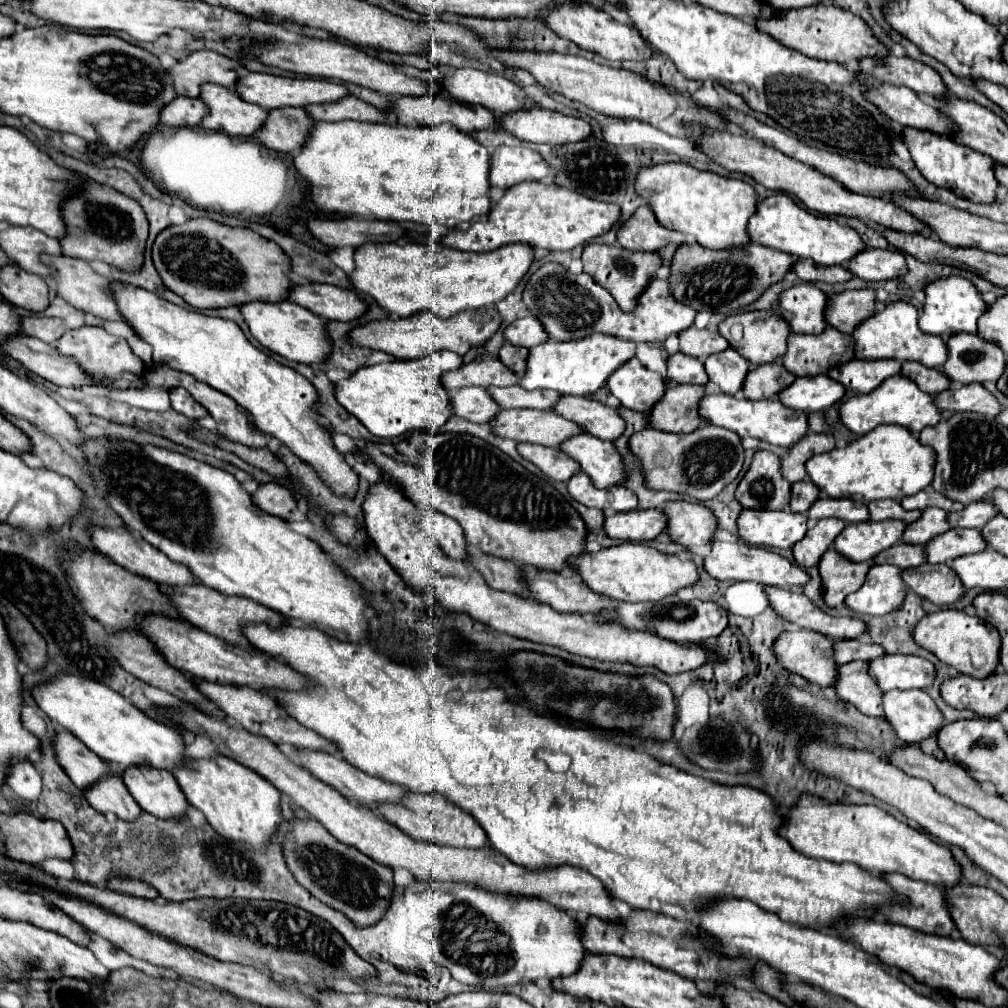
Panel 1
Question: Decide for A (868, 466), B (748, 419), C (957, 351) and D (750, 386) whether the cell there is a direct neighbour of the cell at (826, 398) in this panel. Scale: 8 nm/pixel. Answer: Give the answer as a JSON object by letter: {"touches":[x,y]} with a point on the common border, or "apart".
{"A":"apart","B":{"touches":[790,407]},"C":"apart","D":{"touches":[785,387]}}

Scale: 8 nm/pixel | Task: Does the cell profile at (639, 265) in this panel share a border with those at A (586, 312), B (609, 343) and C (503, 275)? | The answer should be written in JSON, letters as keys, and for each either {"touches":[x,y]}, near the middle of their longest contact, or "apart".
{"A":{"touches":[611,293]},"B":"apart","C":"apart"}

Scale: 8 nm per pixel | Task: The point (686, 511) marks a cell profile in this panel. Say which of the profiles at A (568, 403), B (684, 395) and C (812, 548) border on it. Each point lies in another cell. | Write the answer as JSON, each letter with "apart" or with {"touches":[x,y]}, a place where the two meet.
{"A":"apart","B":"apart","C":"apart"}

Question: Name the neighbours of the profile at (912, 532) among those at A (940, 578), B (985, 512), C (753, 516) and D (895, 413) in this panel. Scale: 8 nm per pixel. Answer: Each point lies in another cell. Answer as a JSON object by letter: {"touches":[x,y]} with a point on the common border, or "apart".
{"A":"apart","B":{"touches":[947,521]},"C":"apart","D":"apart"}

